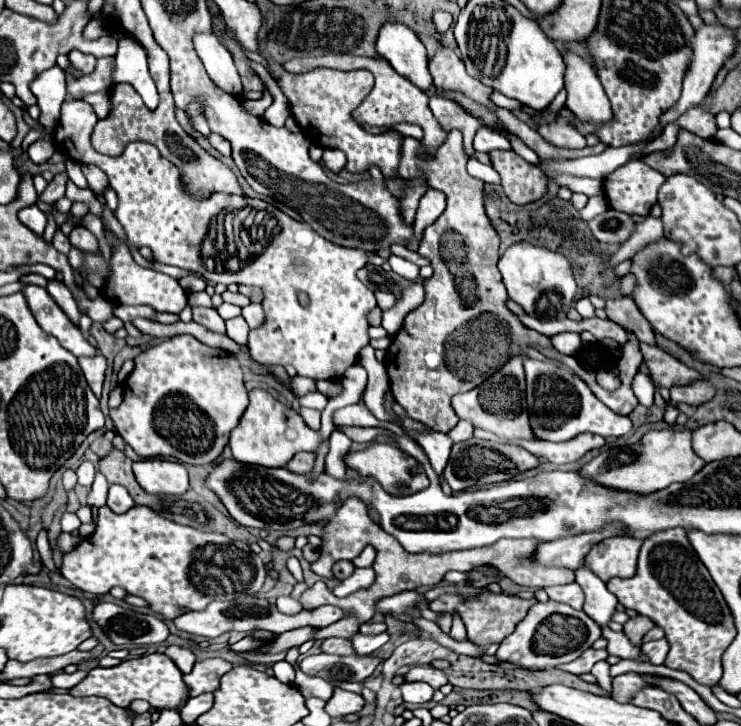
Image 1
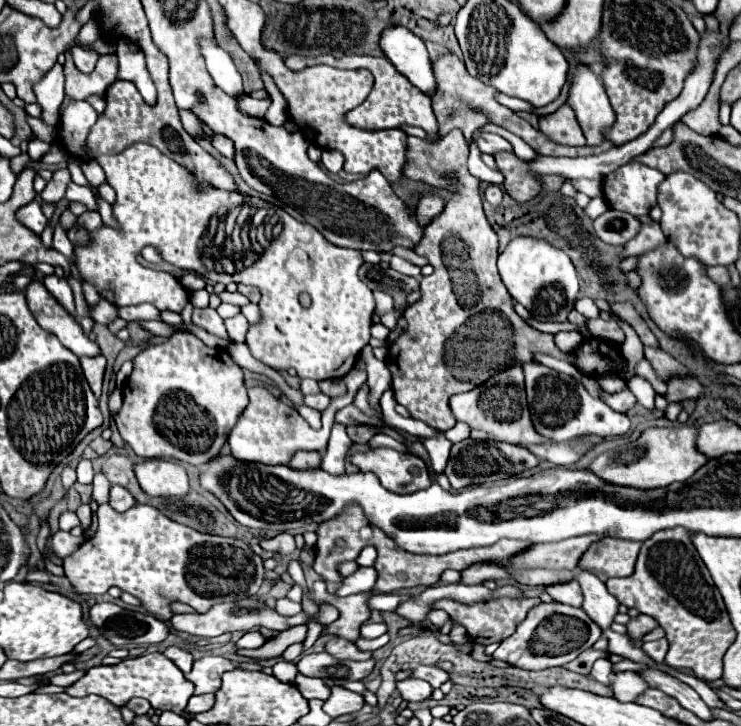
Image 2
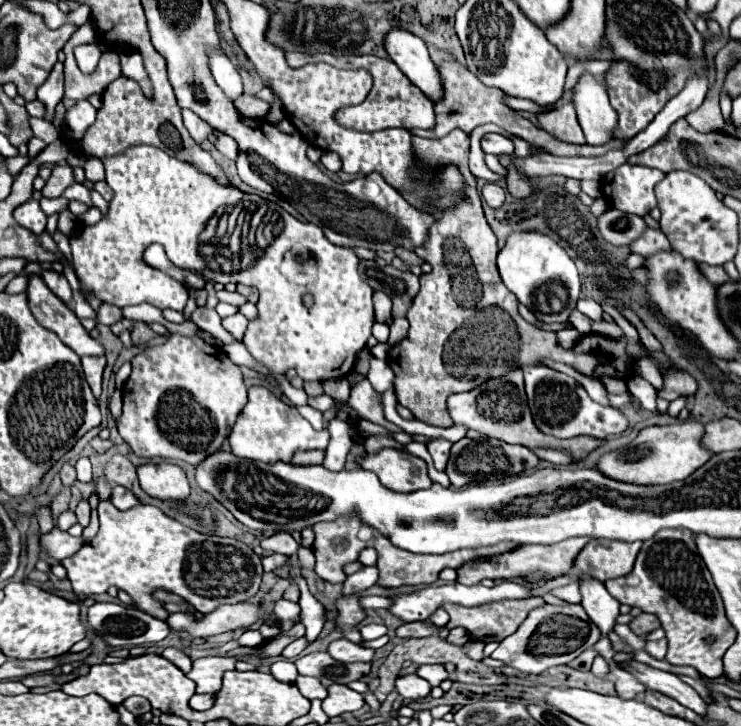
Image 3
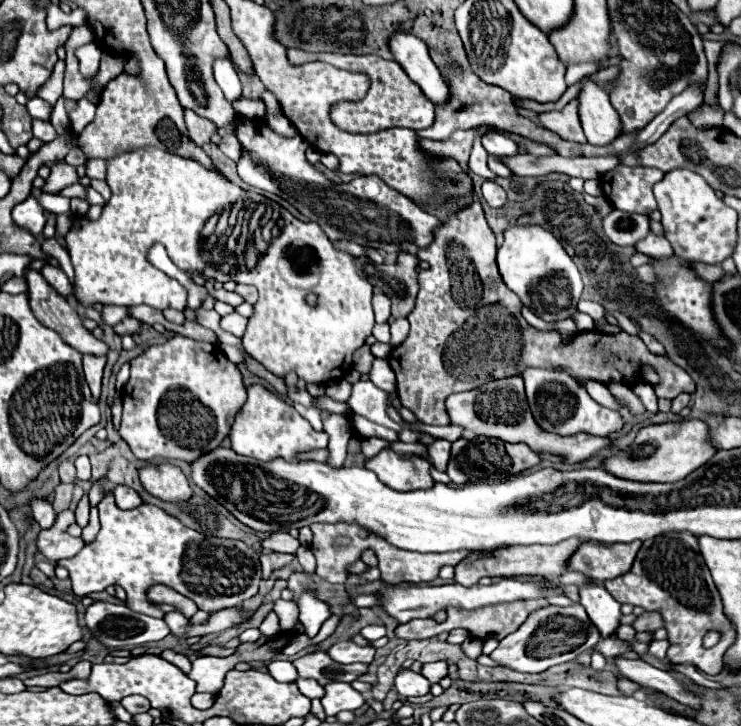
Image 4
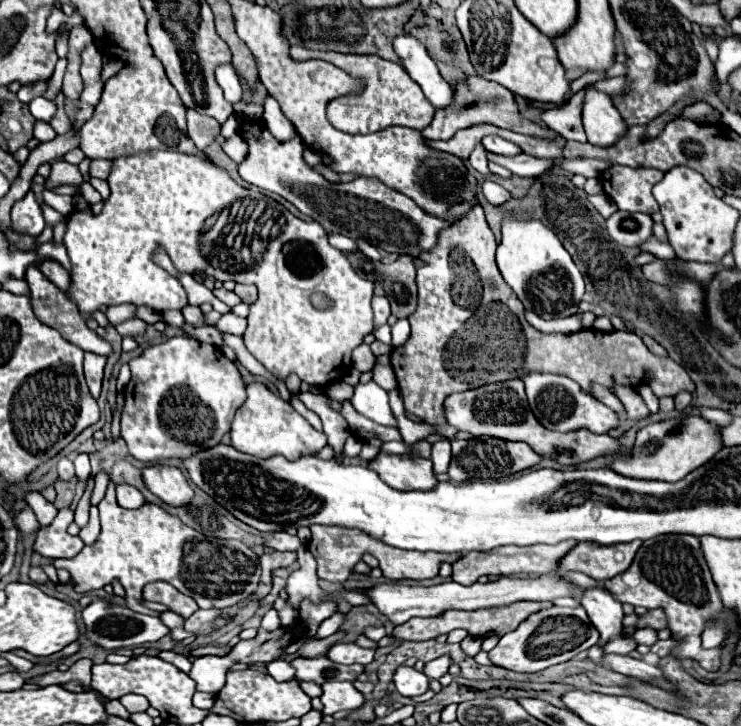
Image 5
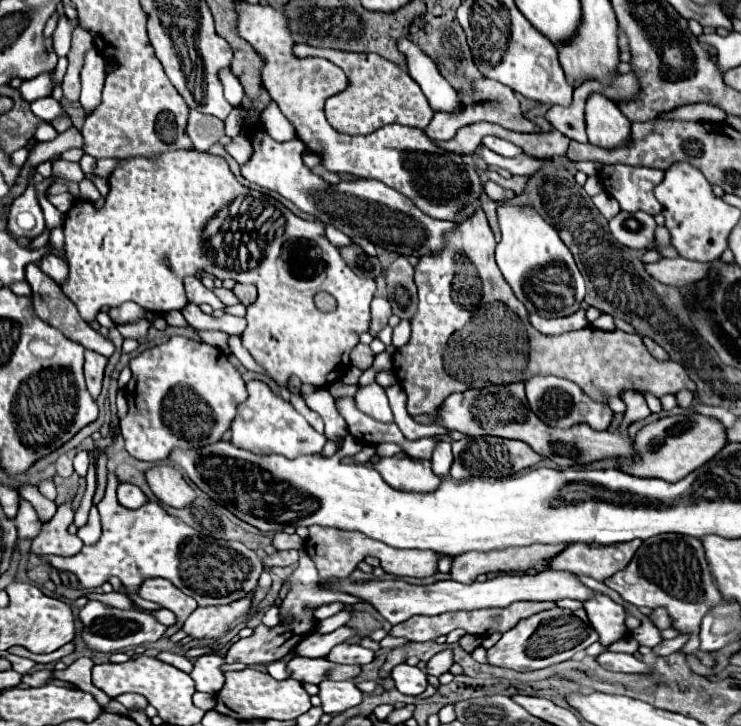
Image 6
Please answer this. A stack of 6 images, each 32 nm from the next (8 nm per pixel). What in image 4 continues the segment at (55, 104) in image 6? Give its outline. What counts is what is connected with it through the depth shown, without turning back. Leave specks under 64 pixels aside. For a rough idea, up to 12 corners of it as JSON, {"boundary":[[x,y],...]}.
{"boundary":[[38,96],[26,104],[32,118],[50,120],[54,110]]}

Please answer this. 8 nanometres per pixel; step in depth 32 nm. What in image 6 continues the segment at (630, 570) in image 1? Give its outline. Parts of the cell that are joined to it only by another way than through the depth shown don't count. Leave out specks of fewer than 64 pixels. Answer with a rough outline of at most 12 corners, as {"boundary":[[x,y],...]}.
{"boundary":[[642,542],[568,544],[548,560],[594,580],[624,568]]}

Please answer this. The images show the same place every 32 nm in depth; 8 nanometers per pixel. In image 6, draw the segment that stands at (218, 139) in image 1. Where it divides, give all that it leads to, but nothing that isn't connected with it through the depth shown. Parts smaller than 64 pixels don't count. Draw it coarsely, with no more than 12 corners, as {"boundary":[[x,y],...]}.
{"boundary":[[234,136],[228,154],[242,166],[252,156],[248,138]]}

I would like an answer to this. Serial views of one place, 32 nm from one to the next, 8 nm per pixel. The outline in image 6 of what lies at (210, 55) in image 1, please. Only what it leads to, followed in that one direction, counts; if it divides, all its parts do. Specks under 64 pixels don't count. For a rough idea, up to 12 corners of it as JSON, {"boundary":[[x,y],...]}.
{"boundary":[[230,70],[220,72],[224,96],[234,108],[242,104],[244,90]]}

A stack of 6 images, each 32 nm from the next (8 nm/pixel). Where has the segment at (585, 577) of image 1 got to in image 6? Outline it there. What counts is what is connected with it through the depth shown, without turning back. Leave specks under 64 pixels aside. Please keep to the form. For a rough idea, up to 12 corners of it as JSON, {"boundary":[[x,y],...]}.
{"boundary":[[604,594],[584,602],[590,624],[608,648],[628,636],[626,610]]}

